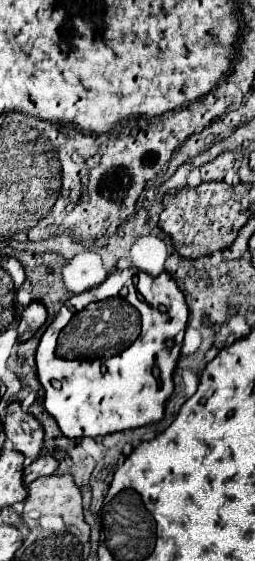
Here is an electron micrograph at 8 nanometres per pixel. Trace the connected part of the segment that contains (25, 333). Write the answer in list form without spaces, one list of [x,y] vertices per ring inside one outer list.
[[[40,302],[28,304],[22,314],[20,314],[20,324],[18,324],[18,338],[28,340],[34,336],[34,332],[44,324],[46,320],[46,308]]]

